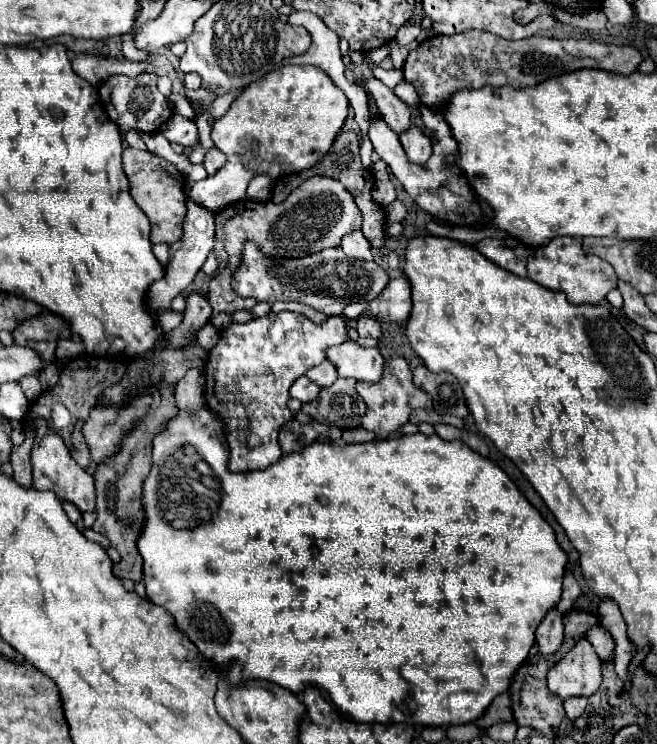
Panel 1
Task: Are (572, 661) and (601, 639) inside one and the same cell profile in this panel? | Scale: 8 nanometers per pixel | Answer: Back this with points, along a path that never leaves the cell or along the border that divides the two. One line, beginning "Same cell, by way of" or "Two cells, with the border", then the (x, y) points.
Two cells, with the border (584, 637), (593, 645), (593, 648), (597, 651), (597, 654), (599, 655), (599, 658), (602, 661)

